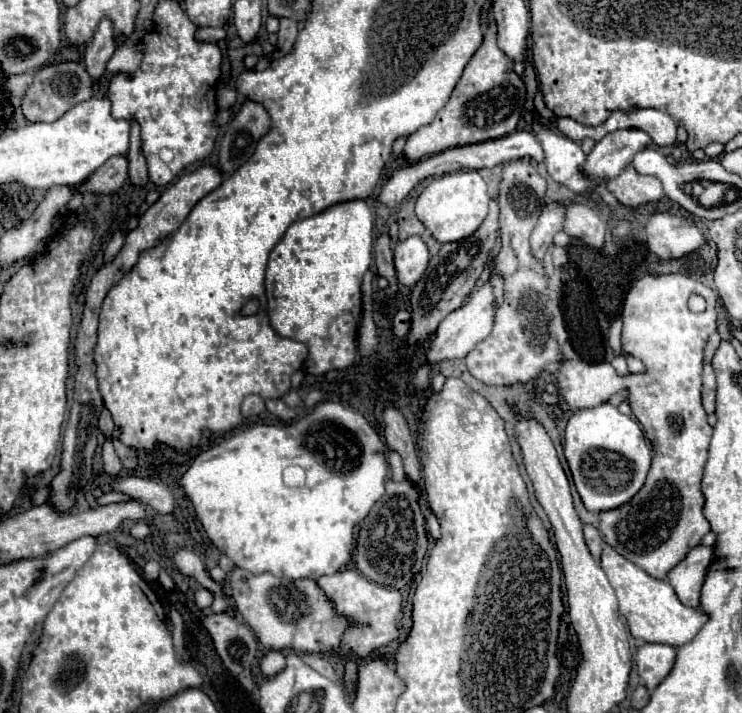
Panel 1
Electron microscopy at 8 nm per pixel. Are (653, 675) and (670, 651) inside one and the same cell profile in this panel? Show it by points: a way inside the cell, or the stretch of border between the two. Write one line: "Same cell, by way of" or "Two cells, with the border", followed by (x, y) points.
Same cell, by way of (664, 663)

